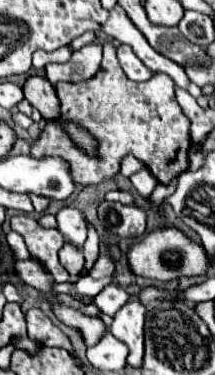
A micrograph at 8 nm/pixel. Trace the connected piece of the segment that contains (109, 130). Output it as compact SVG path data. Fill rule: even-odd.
M103 46L103 62L99 72L85 82L59 82L55 84L57 98L61 102L59 118L47 120L39 138L31 144L31 156L57 156L69 162L69 172L75 184L101 184L115 176L115 162L121 162L127 154L141 160L151 174L167 184L175 174L187 170L187 150L191 146L189 138L189 118L183 114L175 98L175 82L167 74L153 74L147 82L133 82L121 70L115 46ZM65 124L77 124L87 130L97 142L97 156L89 156L79 150L77 144L65 132Z

